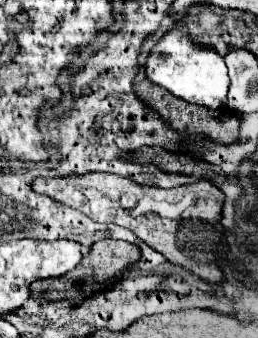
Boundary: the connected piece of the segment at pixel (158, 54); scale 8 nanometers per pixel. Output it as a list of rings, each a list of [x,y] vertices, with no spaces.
[[[182,30],[164,36],[148,56],[146,78],[166,88],[174,96],[206,108],[224,108],[228,104],[228,68],[210,46],[198,46]]]

